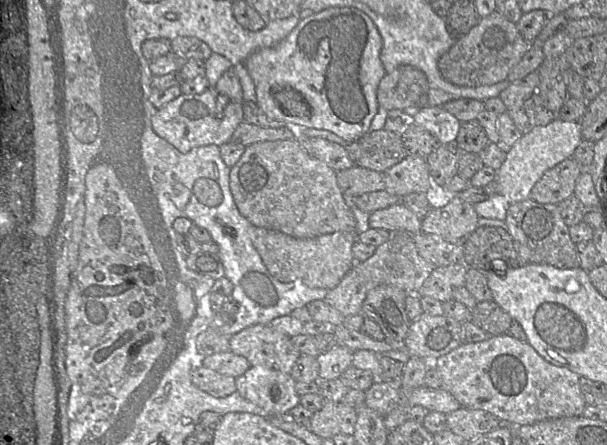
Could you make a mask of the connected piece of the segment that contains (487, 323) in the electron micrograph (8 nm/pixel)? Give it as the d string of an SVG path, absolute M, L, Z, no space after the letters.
M495 301L477 303L470 312L470 321L490 336L508 333L513 319Z

